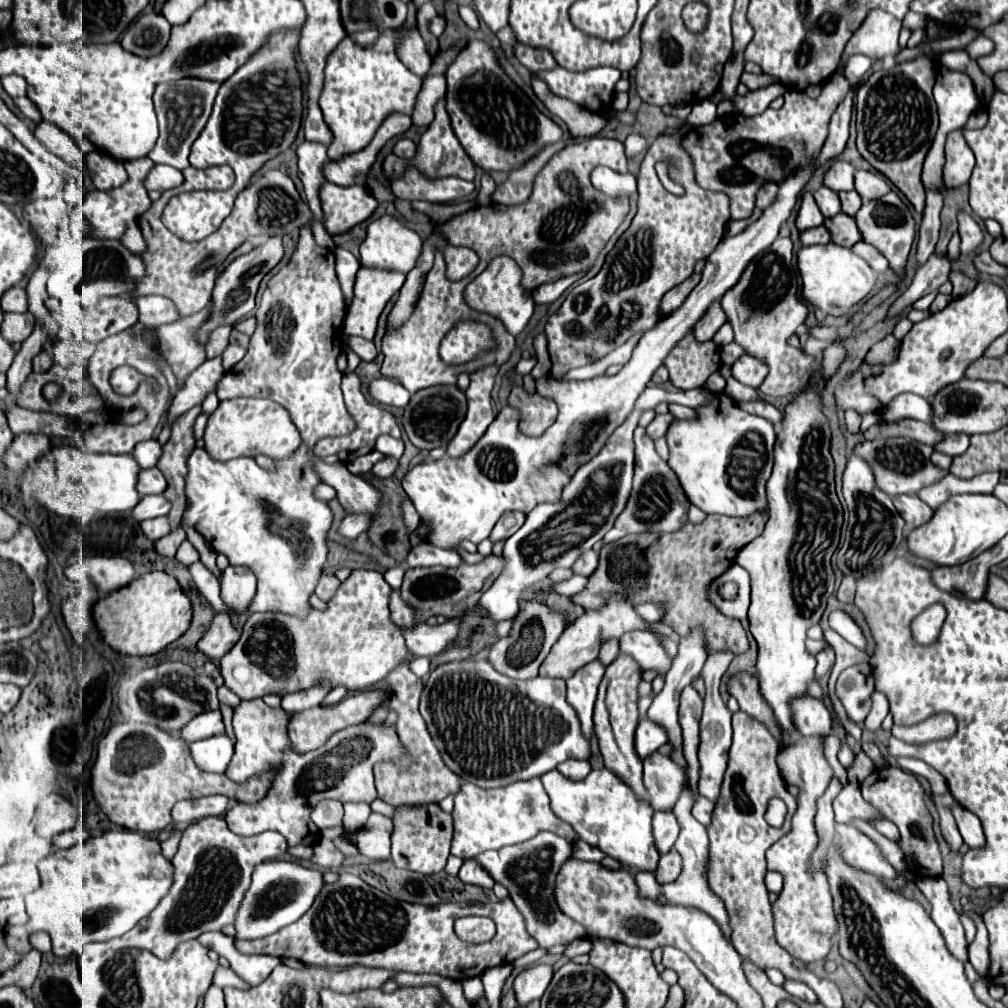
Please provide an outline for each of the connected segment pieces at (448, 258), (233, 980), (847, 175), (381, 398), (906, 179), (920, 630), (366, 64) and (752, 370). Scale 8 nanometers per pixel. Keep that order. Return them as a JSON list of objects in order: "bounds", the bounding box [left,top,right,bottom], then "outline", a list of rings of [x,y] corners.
[{"bounds":[443,244,479,281],"outline":[[[445,244],[443,255],[447,264],[446,276],[452,281],[465,278],[479,264],[477,254],[473,250],[469,250],[469,248],[453,248],[453,246]]]},{"bounds":[213,966,249,988],"outline":[[[219,966],[215,970],[215,978],[213,978],[213,984],[219,986],[219,988],[225,988],[225,986],[235,986],[235,988],[249,988],[245,982],[239,982],[235,972],[231,968],[223,968]]]},{"bounds":[823,160,855,192],"outline":[[[837,160],[831,164],[831,168],[825,172],[823,176],[823,184],[835,192],[841,190],[853,190],[853,176],[855,176],[855,168],[849,162]]]},{"bounds":[365,376,409,408],"outline":[[[385,376],[371,380],[365,386],[365,394],[369,400],[385,404],[385,406],[403,408],[409,402],[409,392],[399,382],[395,382],[393,378],[385,378]]]},{"bounds":[855,58,939,212],"outline":[[[915,58],[887,70],[877,70],[855,94],[859,154],[907,196],[915,212],[923,212],[925,208],[921,170],[939,126],[937,106],[931,94],[935,80],[933,66],[929,58]]]},{"bounds":[911,604,946,644],"outline":[[[931,604],[911,623],[912,636],[919,644],[931,644],[939,636],[946,618],[946,611],[941,604]]]},{"bounds":[319,30,421,160],"outline":[[[395,30],[381,32],[379,40],[369,48],[361,48],[351,38],[343,38],[327,58],[325,86],[319,100],[325,122],[333,132],[327,156],[335,160],[363,150],[375,136],[385,116],[391,112],[413,112],[419,88],[421,78],[409,72],[395,56]]]},{"bounds":[733,354,767,388],"outline":[[[743,354],[735,364],[733,364],[733,376],[747,384],[747,386],[753,386],[753,388],[759,388],[761,382],[765,380],[767,376],[767,366],[765,362],[757,360],[755,356],[751,354]]]}]

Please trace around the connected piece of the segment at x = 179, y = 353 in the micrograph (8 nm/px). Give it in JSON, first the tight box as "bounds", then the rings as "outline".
{"bounds":[157,308,209,384],"outline":[[[209,308],[189,318],[179,318],[175,322],[157,326],[157,336],[161,344],[167,348],[167,362],[179,378],[179,384],[183,384],[187,372],[193,372],[193,368],[205,362],[205,352],[191,340],[191,334],[199,324],[207,320],[207,314]]]}

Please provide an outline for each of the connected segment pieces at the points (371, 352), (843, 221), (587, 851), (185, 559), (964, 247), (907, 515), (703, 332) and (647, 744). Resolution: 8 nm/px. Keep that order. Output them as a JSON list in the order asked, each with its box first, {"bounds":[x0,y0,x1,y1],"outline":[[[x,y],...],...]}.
[{"bounds":[347,336,377,362],"outline":[[[347,336],[347,346],[365,362],[373,360],[377,356],[377,350],[373,346],[373,342],[367,342],[367,340],[361,340],[359,336]]]},{"bounds":[823,214,861,248],"outline":[[[837,214],[837,216],[825,218],[823,226],[829,230],[831,242],[837,244],[837,246],[847,246],[847,248],[851,248],[855,242],[861,240],[861,234],[857,232],[857,226],[853,224],[853,218],[851,218],[851,216]]]},{"bounds":[573,840,603,862],"outline":[[[577,840],[575,844],[577,844],[577,846],[573,846],[573,856],[575,856],[575,858],[579,858],[579,860],[589,860],[589,862],[601,862],[601,860],[603,860],[603,852],[599,852],[597,848],[589,846],[587,842]]]},{"bounds":[175,540,199,566],"outline":[[[185,540],[185,544],[181,544],[179,546],[179,550],[177,550],[177,556],[175,556],[181,564],[185,564],[185,566],[189,566],[189,564],[193,564],[193,562],[197,562],[199,560],[199,552],[193,548],[193,544],[191,542],[187,542]]]},{"bounds":[957,212,983,254],"outline":[[[965,212],[957,214],[957,222],[959,222],[959,234],[961,234],[961,252],[973,254],[983,240],[983,228]]]},{"bounds":[893,494,933,528],"outline":[[[905,494],[895,496],[893,504],[895,504],[897,512],[901,514],[901,518],[905,520],[907,528],[917,528],[917,526],[929,522],[931,516],[933,516],[933,510],[913,494],[911,496],[905,496]]]},{"bounds":[695,302,727,340],"outline":[[[713,302],[707,308],[707,312],[701,316],[701,320],[695,324],[697,340],[711,340],[725,320],[727,320],[727,316],[725,316],[725,312],[721,308],[721,302]]]},{"bounds":[635,720,667,760],"outline":[[[639,720],[637,730],[635,730],[635,752],[643,760],[649,754],[653,754],[657,748],[661,748],[667,742],[665,728],[659,724],[653,724],[651,720]]]}]

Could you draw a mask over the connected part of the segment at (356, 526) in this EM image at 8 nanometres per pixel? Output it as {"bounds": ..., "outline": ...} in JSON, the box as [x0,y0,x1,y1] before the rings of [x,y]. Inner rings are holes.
{"bounds":[339,514,373,538],"outline":[[[347,514],[339,526],[339,532],[347,538],[357,538],[361,532],[371,528],[371,524],[373,524],[373,516],[369,514]]]}

